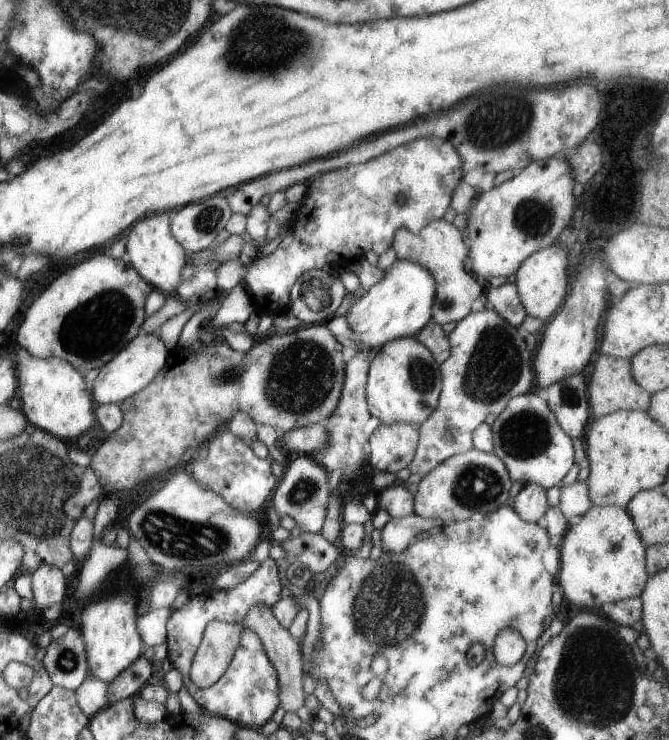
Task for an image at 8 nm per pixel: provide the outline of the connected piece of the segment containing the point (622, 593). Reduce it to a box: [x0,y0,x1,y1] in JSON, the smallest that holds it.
[555,505,649,609]

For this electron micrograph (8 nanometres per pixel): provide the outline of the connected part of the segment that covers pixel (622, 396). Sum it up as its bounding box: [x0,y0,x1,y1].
[587,354,651,417]

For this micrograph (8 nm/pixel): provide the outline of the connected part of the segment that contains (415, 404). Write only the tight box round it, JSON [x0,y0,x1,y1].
[367,337,443,426]

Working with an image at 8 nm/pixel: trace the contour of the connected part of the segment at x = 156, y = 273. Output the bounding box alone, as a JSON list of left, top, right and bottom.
[125,212,188,295]

